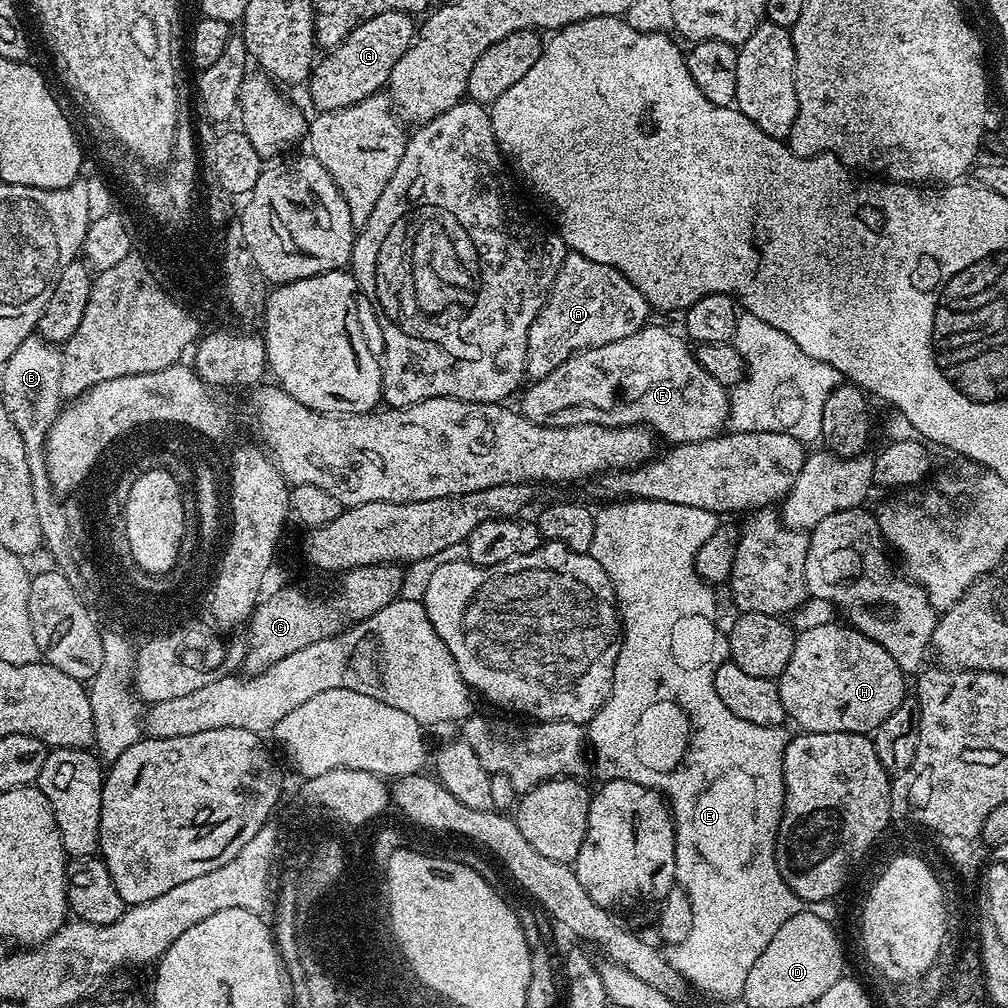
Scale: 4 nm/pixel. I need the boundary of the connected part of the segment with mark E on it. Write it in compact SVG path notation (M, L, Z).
M637 499L635 502L612 502L607 512L595 513L596 525L594 526L594 542L592 543L592 550L590 555L595 560L599 560L602 570L608 571L610 582L614 586L616 594L616 603L622 609L622 639L620 641L620 653L618 654L618 662L614 666L614 682L612 683L612 693L610 698L606 701L601 708L594 714L594 718L588 721L586 725L586 740L590 745L591 759L594 761L594 772L601 777L601 781L607 782L610 780L629 780L635 784L641 784L647 788L655 788L657 792L666 797L666 803L672 813L672 823L676 826L676 845L674 846L674 858L676 859L676 884L683 888L684 893L690 898L690 906L694 910L694 926L690 926L690 934L680 944L675 945L671 949L670 959L672 962L672 969L681 976L683 980L688 981L693 989L696 988L700 992L705 992L708 996L713 996L716 1000L736 1000L739 1001L744 994L744 987L746 986L746 977L750 975L750 969L754 967L754 962L758 962L758 957L762 954L762 950L766 950L766 946L770 943L770 938L774 938L774 934L778 934L782 922L786 922L790 918L794 918L794 914L805 911L805 901L798 898L798 894L794 894L794 890L790 890L790 886L786 886L786 882L782 878L782 874L778 874L778 866L776 865L776 855L774 854L774 846L776 845L776 831L780 825L780 810L784 802L784 748L788 745L790 736L789 733L784 733L783 727L767 728L766 726L754 726L750 722L742 722L742 718L738 718L738 714L730 714L730 710L726 710L726 706L722 706L722 698L718 698L718 694L714 690L714 674L716 673L716 666L718 657L716 655L722 652L722 636L716 633L716 628L712 625L712 620L708 616L703 616L704 608L708 608L712 604L712 590L714 590L711 583L701 582L696 575L695 556L696 552L702 549L702 544L706 542L711 536L713 528L719 527L722 523L721 517L713 512L703 512L700 508L694 506L678 506L670 502L658 502L657 500L641 500Z

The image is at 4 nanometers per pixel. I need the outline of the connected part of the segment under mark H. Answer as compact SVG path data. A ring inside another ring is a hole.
M833 622L826 626L814 626L814 630L806 630L805 632L799 633L794 642L794 654L790 654L790 662L786 662L786 670L782 670L782 674L778 678L780 693L782 694L782 706L784 707L785 713L787 713L790 720L793 720L794 723L801 724L801 729L804 732L871 733L902 703L906 695L906 689L904 689L906 673L898 666L898 662L894 662L894 658L890 658L890 654L886 654L886 650L882 650L882 646L878 646L878 642L866 638L866 634L862 634L857 628L845 626L843 623L841 624L840 622Z

